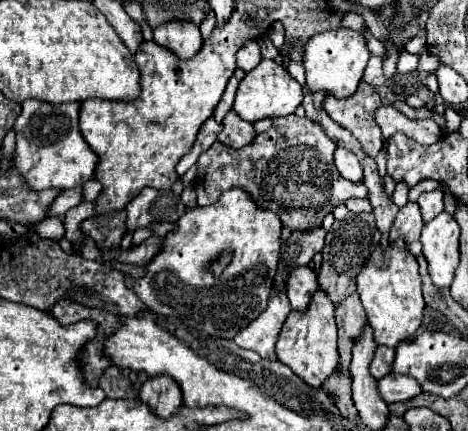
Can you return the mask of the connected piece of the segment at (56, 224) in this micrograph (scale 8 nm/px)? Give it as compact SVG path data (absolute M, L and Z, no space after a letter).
M48 217L46 221L38 223L36 231L38 231L40 237L48 237L48 239L54 239L54 241L60 241L66 233L64 227L62 227L62 221L58 217Z

